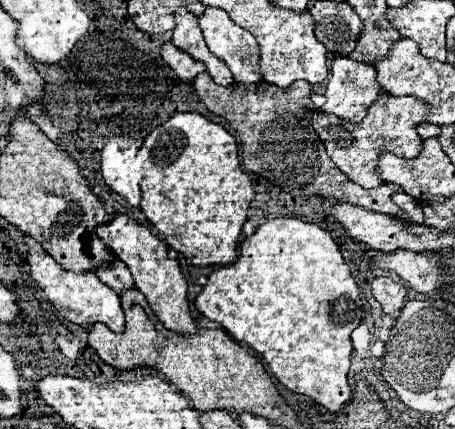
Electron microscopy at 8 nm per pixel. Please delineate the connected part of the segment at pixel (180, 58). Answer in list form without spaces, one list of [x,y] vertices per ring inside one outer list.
[[[166,42],[166,44],[162,46],[162,58],[164,58],[164,62],[176,72],[176,76],[178,76],[182,82],[186,82],[186,84],[192,84],[198,74],[206,72],[204,64],[192,60],[186,52],[178,50],[172,42]]]

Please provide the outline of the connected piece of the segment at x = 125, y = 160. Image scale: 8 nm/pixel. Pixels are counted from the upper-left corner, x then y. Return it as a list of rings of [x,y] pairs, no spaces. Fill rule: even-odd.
[[[114,136],[102,148],[102,178],[104,182],[120,196],[124,196],[130,205],[140,208],[142,190],[140,190],[140,172],[135,159],[138,142],[130,136]]]

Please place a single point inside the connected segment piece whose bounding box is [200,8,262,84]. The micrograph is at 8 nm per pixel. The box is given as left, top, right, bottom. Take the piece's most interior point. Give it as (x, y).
(238, 48)

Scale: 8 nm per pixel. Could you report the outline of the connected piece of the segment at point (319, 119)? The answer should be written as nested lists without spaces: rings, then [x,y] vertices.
[[[382,96],[378,102],[372,104],[366,118],[358,124],[340,120],[336,116],[316,112],[312,116],[312,126],[320,134],[320,140],[324,142],[328,156],[334,160],[334,164],[356,184],[362,188],[376,188],[384,180],[380,180],[380,174],[376,174],[376,164],[380,152],[392,152],[400,158],[416,158],[422,148],[422,140],[416,132],[416,126],[426,120],[428,108],[424,108],[422,100],[416,100],[412,96]]]

